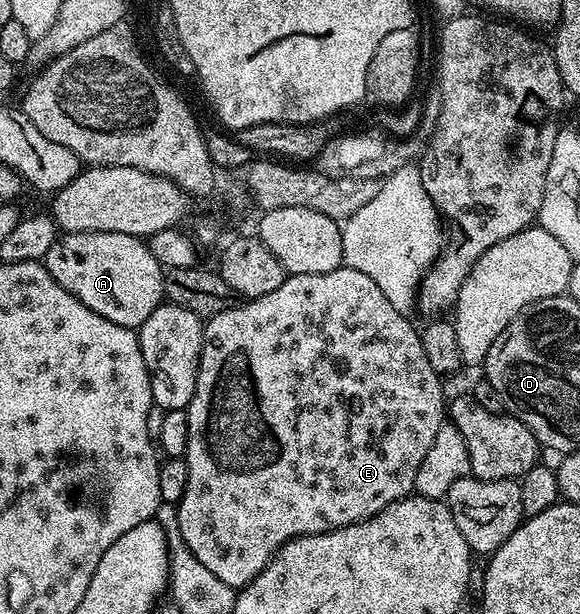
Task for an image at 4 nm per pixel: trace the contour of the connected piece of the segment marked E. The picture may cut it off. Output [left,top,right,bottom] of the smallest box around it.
[177,265,445,589]

